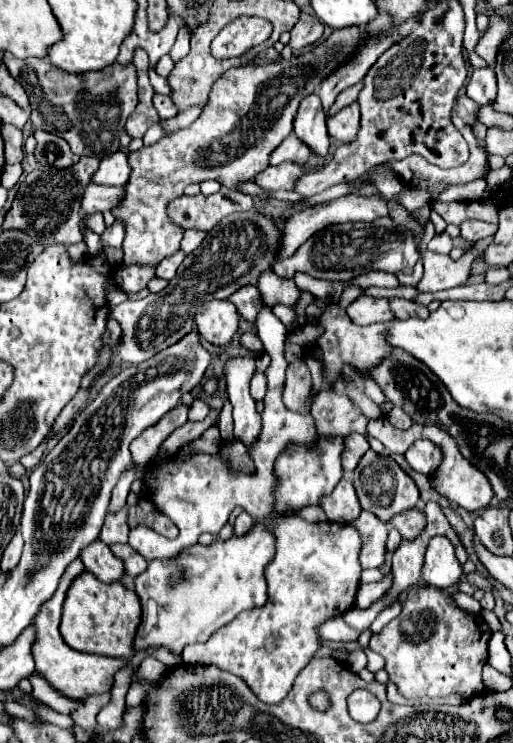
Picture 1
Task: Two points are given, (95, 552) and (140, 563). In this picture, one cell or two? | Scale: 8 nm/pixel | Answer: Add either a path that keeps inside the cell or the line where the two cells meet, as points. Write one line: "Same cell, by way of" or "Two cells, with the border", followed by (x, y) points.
Two cells, with the border (110, 546), (112, 553), (124, 564), (125, 574), (129, 580)

